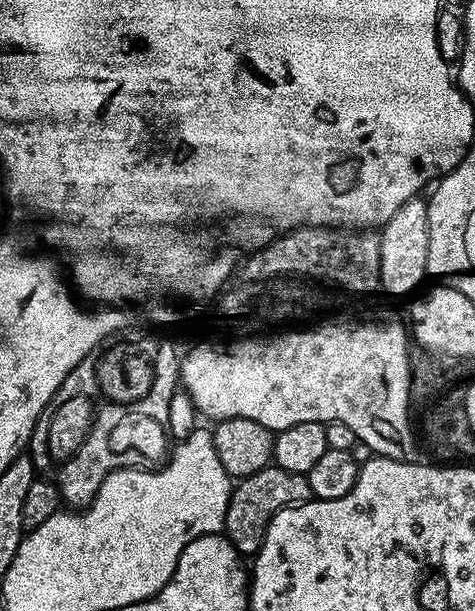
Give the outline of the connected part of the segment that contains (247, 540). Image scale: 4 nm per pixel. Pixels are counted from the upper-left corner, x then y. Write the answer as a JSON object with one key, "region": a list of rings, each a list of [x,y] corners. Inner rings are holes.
{"region":[[[269,467],[235,482],[224,516],[223,536],[241,555],[255,555],[260,550],[266,527],[280,509],[313,500],[310,483],[302,473]],[[248,553],[248,554],[247,554]]]}

